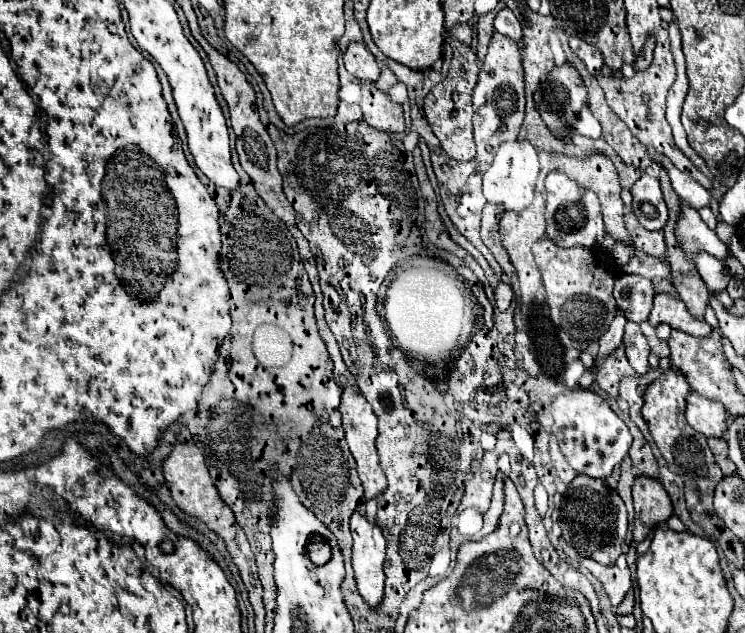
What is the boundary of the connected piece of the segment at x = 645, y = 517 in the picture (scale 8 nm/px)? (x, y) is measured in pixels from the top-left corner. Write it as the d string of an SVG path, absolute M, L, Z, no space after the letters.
M638 476L636 484L632 486L632 498L634 498L634 540L642 542L648 532L666 522L672 516L672 502L670 496L664 492L664 486L654 480L654 478L646 478L646 476Z

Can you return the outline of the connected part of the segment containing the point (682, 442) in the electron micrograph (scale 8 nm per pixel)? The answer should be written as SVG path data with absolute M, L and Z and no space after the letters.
M668 368L660 374L660 378L656 378L652 384L648 384L646 394L644 394L644 406L642 406L642 416L650 428L650 434L656 442L658 450L666 458L668 468L674 474L682 476L684 480L704 476L706 470L714 464L714 456L706 444L706 436L696 432L694 428L690 428L690 424L686 422L684 408L686 408L688 394L690 394L690 386L686 382L686 376L678 370Z

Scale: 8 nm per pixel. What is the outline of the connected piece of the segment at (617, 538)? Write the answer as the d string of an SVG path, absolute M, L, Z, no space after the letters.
M580 474L568 484L568 490L564 494L560 528L562 528L562 538L570 546L574 546L580 556L610 566L622 554L622 544L628 530L626 506L622 498L616 494L616 490L610 490L602 480Z

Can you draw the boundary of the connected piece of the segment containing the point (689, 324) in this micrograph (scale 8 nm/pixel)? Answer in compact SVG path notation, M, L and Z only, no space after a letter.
M655 294L653 299L650 324L668 324L670 328L678 328L690 336L708 336L712 326L706 320L694 320L686 308L686 304L672 294Z

